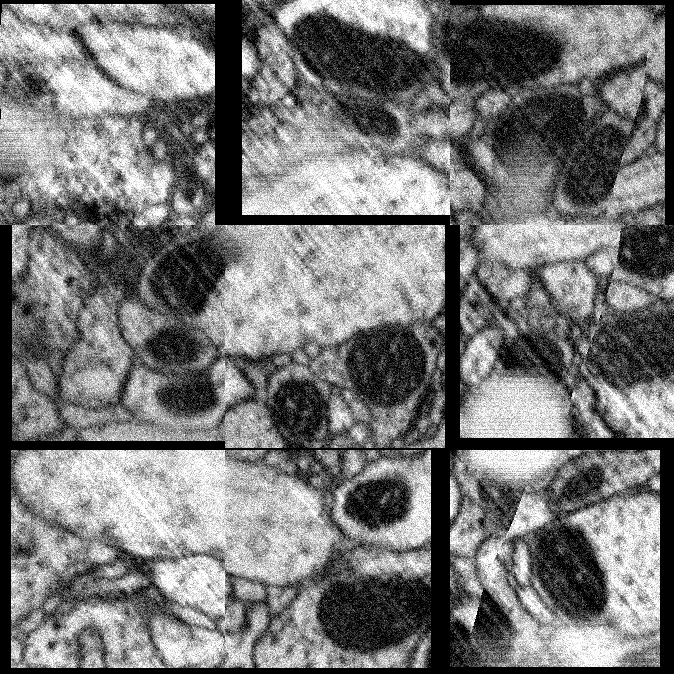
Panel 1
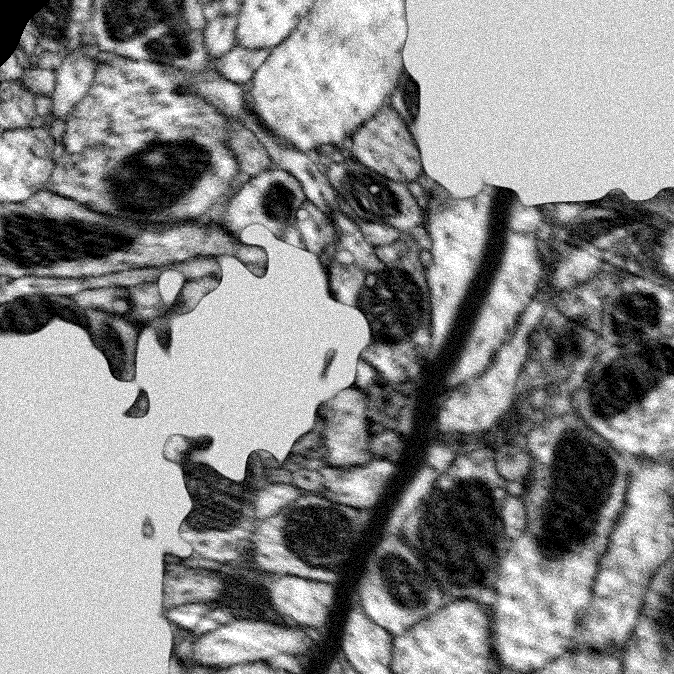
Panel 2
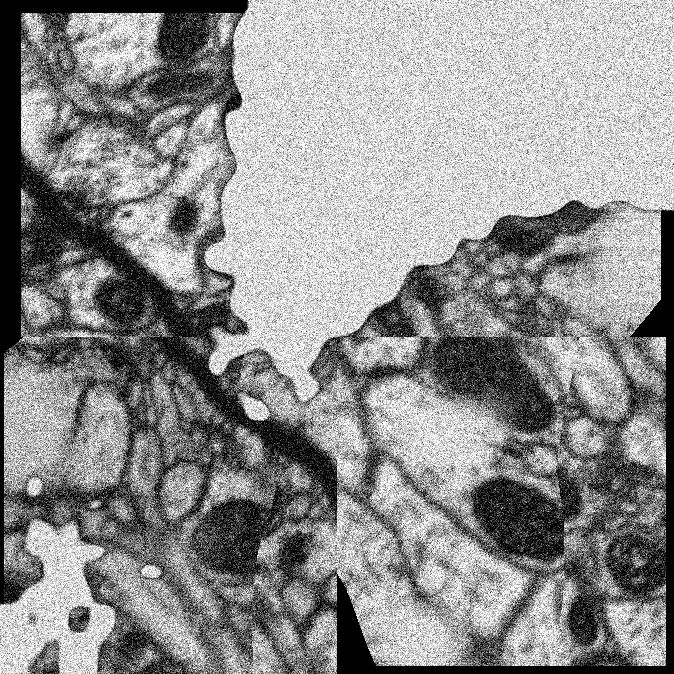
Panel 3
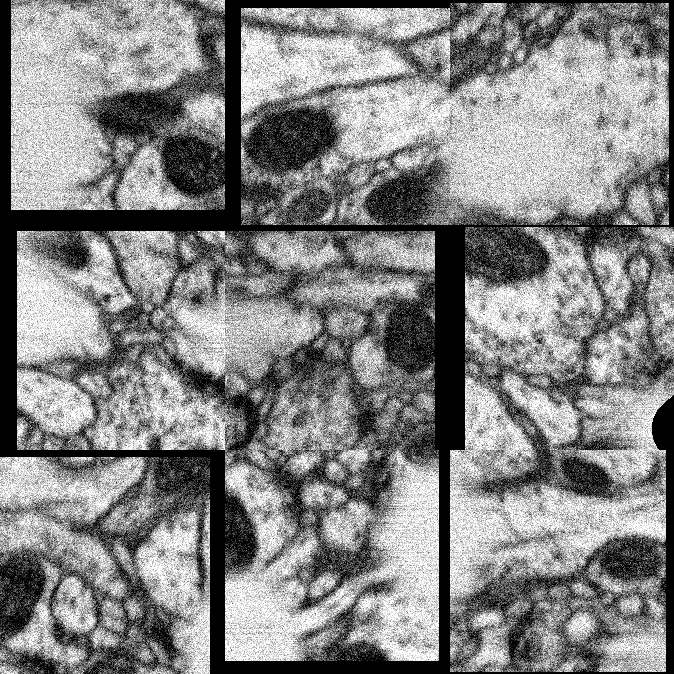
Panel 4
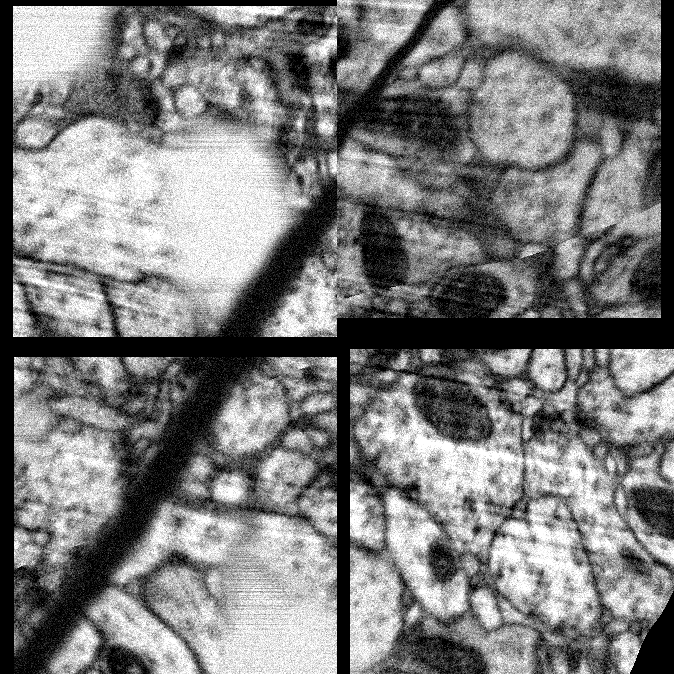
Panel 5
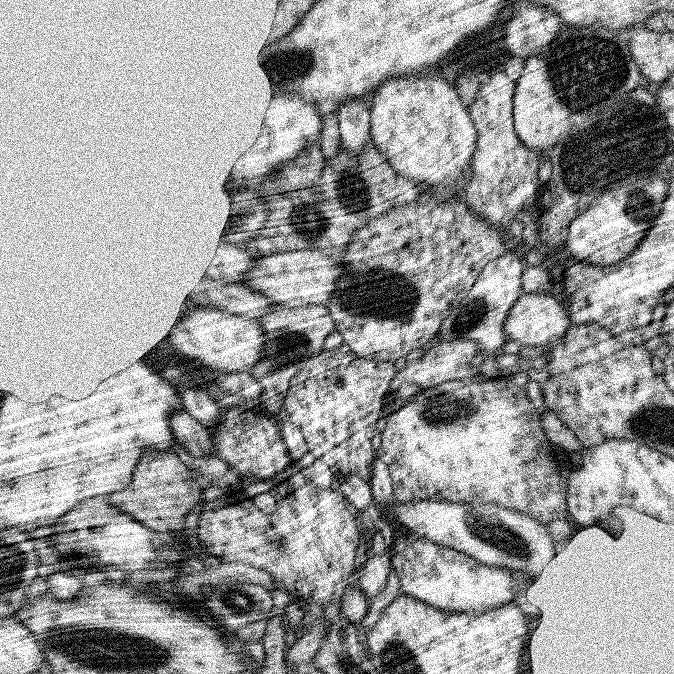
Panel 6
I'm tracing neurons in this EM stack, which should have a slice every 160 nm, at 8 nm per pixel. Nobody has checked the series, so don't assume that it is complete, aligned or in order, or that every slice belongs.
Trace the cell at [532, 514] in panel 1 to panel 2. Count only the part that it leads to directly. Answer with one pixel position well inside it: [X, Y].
[151, 299]

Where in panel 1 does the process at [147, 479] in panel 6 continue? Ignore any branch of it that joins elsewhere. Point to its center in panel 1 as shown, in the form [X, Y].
[248, 433]

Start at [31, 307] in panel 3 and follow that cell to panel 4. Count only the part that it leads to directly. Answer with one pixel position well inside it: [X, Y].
[257, 367]

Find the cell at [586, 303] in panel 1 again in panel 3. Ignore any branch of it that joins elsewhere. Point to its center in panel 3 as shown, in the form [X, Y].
[301, 600]

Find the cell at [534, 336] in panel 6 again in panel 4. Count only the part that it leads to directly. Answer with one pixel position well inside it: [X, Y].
[76, 611]

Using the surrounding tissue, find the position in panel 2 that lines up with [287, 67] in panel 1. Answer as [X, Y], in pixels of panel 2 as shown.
[632, 320]

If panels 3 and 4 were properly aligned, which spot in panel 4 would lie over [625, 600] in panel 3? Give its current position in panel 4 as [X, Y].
[604, 536]

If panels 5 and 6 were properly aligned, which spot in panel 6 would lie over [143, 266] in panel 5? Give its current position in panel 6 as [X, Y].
[144, 466]

